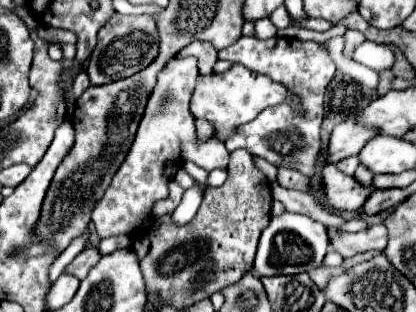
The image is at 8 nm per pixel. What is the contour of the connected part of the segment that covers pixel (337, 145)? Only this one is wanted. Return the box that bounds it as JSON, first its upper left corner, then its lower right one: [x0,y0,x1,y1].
[328,118,376,162]

